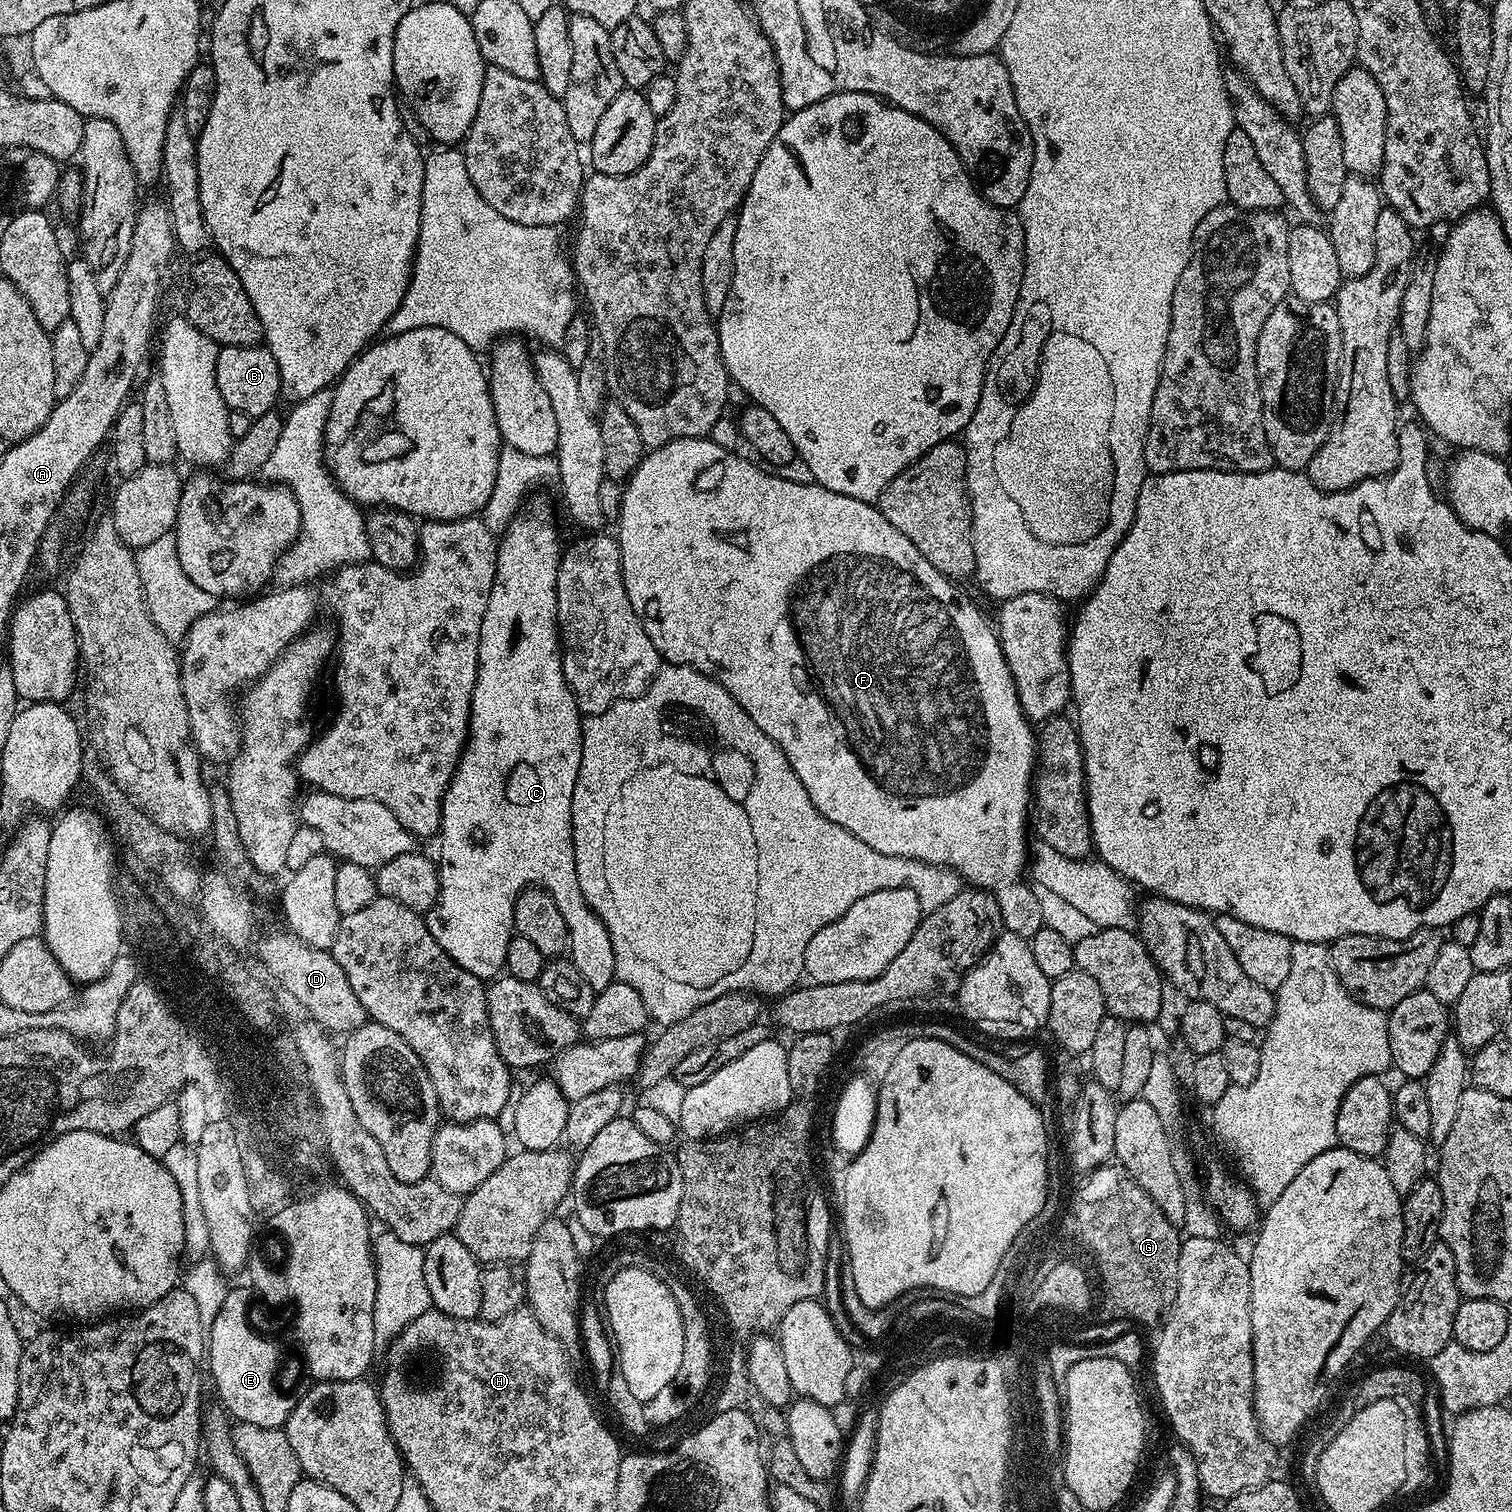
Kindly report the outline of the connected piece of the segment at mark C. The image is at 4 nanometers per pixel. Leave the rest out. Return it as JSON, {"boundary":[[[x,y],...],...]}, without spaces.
{"boundary":[[[525,507],[513,520],[508,523],[498,540],[496,549],[496,573],[494,574],[494,586],[490,590],[490,598],[486,606],[486,614],[482,618],[482,630],[480,631],[480,645],[478,646],[478,666],[476,667],[476,681],[472,691],[468,714],[467,739],[464,749],[460,754],[460,760],[453,770],[452,780],[448,783],[448,789],[444,794],[444,801],[440,810],[440,856],[438,855],[438,891],[436,902],[428,909],[424,916],[424,922],[434,942],[442,946],[442,950],[462,970],[474,974],[482,982],[491,981],[501,975],[506,962],[506,946],[514,935],[512,927],[512,911],[516,905],[516,899],[520,893],[528,888],[542,888],[551,896],[554,906],[562,914],[562,918],[568,927],[568,947],[572,965],[590,982],[594,989],[605,988],[613,983],[616,975],[614,966],[614,946],[610,942],[610,934],[606,926],[598,918],[598,914],[586,902],[586,898],[580,889],[576,863],[574,862],[574,842],[572,841],[572,799],[574,798],[574,782],[578,782],[578,770],[582,762],[582,713],[576,705],[574,694],[564,677],[562,670],[562,658],[560,657],[560,637],[556,627],[556,587],[558,586],[558,566],[562,555],[562,543],[560,544],[560,532],[556,529],[556,520],[548,508]]]}

